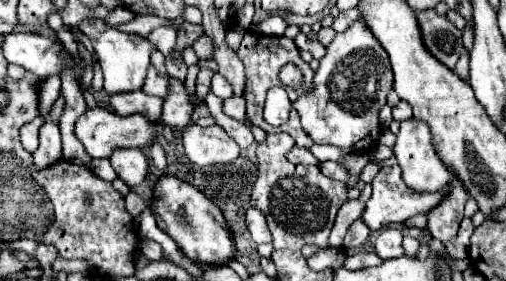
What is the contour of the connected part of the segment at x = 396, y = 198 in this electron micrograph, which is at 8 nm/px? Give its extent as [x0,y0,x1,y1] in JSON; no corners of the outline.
[362,165,452,231]

